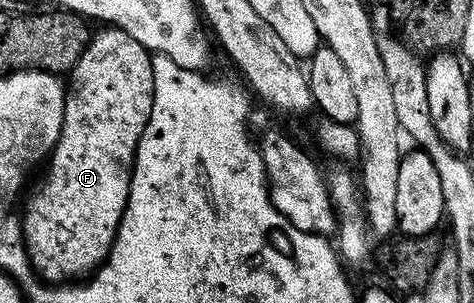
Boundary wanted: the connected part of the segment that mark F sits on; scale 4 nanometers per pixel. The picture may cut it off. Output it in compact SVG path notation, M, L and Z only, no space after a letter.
M99 29L90 36L89 46L71 70L73 82L67 85L61 134L48 158L49 170L41 186L30 195L21 217L21 235L25 238L29 261L38 277L46 283L69 283L104 265L117 237L125 206L129 203L133 157L137 154L137 144L153 106L153 57L149 50L121 29Z

